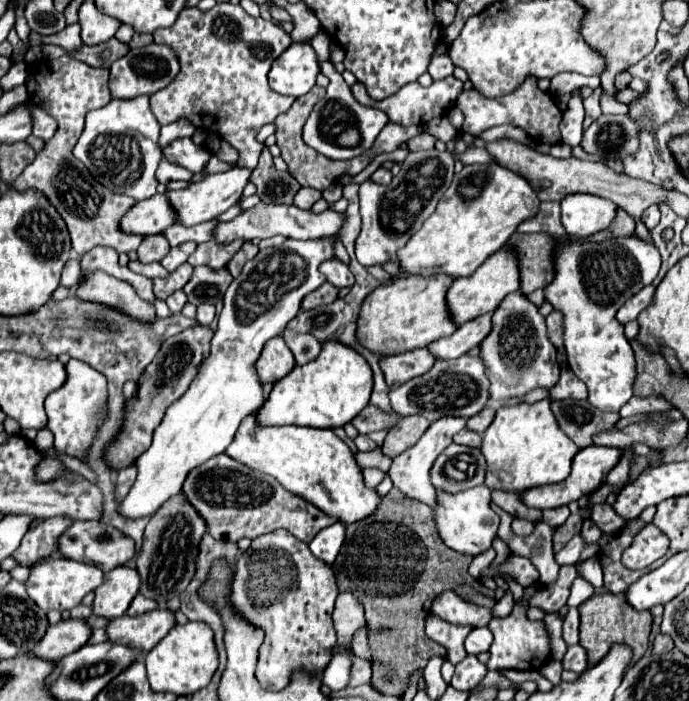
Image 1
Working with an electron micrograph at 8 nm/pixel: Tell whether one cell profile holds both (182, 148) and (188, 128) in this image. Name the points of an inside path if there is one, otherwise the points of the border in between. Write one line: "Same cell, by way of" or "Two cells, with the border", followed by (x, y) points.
Two cells, with the border (162, 151), (173, 139), (192, 137)

